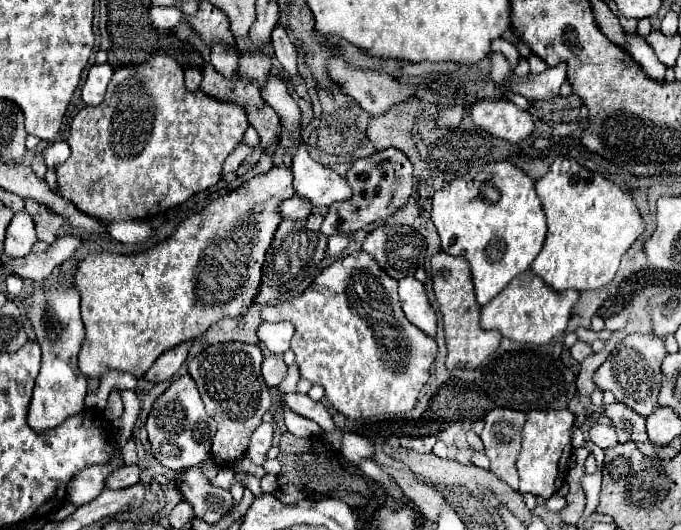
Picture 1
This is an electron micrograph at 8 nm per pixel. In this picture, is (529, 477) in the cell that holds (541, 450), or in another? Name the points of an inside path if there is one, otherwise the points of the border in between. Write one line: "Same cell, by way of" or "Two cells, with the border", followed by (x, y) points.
Same cell, by way of (527, 458)

